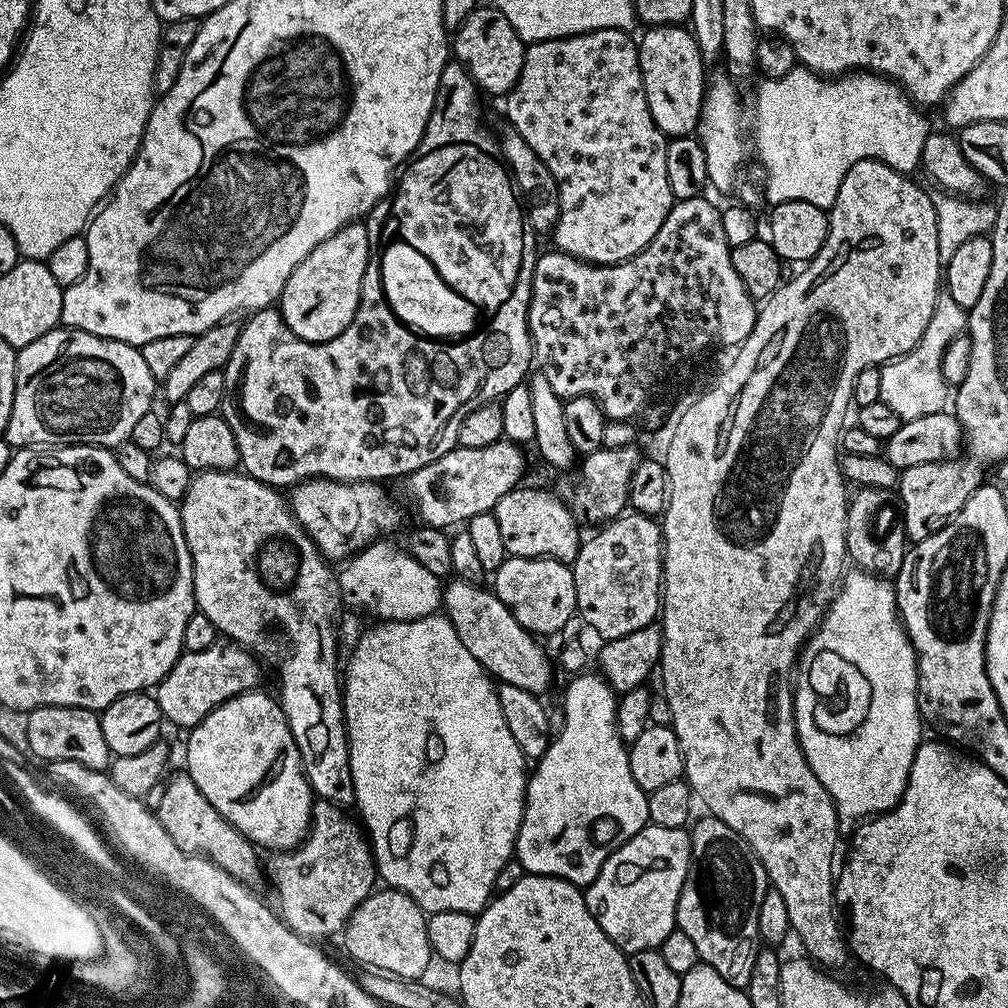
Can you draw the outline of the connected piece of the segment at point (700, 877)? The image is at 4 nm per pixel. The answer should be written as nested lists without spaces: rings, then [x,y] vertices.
[[[704,814],[704,817],[698,820],[690,828],[692,857],[686,882],[682,886],[682,894],[678,898],[676,927],[694,941],[694,947],[698,950],[703,963],[718,970],[718,974],[722,974],[722,978],[726,978],[730,986],[747,989],[750,970],[754,970],[754,958],[761,943],[758,910],[762,906],[762,898],[770,890],[770,881],[752,847],[737,832],[730,830],[726,822],[722,822],[711,814]]]

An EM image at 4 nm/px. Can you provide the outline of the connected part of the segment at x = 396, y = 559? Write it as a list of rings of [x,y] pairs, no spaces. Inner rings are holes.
[[[373,542],[367,548],[355,553],[343,565],[344,569],[339,569],[338,579],[340,582],[340,595],[343,603],[352,608],[357,608],[360,612],[369,612],[376,616],[377,621],[385,620],[413,620],[423,616],[431,616],[441,607],[442,604],[442,580],[441,577],[430,574],[426,566],[422,566],[403,547],[395,548],[392,544],[385,542]]]

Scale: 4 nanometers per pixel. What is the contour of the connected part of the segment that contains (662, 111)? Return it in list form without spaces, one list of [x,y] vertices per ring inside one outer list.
[[[679,24],[652,26],[645,32],[648,33],[644,37],[639,37],[638,47],[640,50],[640,73],[644,79],[644,93],[646,102],[650,106],[650,114],[657,126],[664,131],[664,135],[669,138],[693,135],[700,123],[706,91],[706,79],[704,80],[706,65],[704,59],[700,57],[700,48],[696,45],[691,31]]]

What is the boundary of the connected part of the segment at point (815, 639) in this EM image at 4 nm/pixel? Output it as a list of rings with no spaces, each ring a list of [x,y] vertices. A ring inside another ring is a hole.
[[[852,570],[843,577],[838,591],[833,595],[832,602],[824,613],[820,627],[808,637],[806,647],[798,657],[798,671],[794,676],[795,692],[794,707],[796,710],[796,733],[804,751],[806,762],[810,762],[810,770],[826,786],[836,807],[837,817],[841,821],[863,821],[865,818],[879,816],[881,812],[888,812],[900,802],[900,796],[906,790],[910,778],[910,766],[914,762],[914,754],[920,749],[920,723],[922,717],[916,691],[918,690],[918,666],[916,665],[916,651],[908,635],[904,633],[904,625],[900,623],[900,614],[896,610],[896,590],[887,579],[873,576],[871,572]]]

